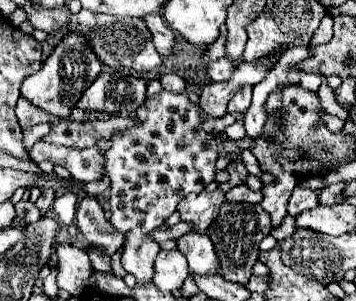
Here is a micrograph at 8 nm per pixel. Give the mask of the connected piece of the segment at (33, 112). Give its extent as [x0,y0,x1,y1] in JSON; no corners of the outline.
[16,98,62,126]

